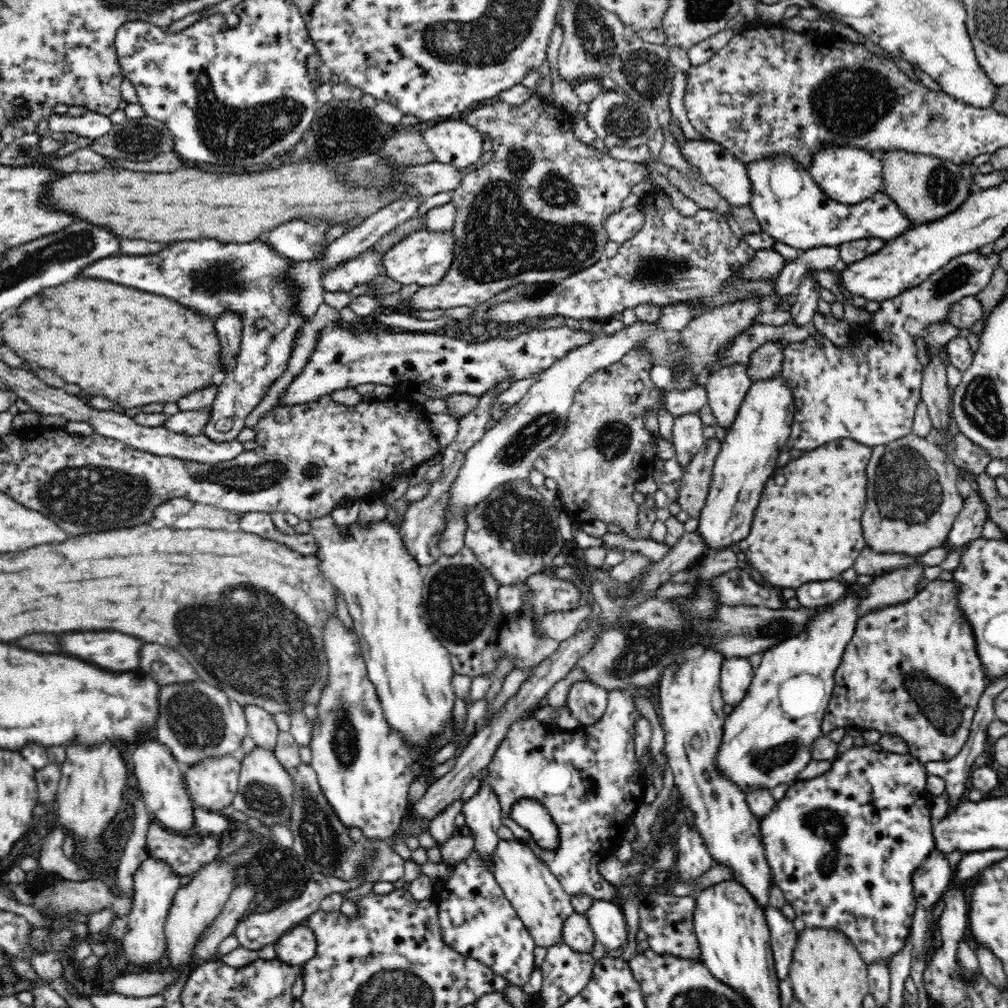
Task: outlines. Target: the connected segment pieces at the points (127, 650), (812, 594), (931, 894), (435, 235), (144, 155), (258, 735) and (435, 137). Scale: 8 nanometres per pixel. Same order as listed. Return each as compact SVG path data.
M84 632L62 636L64 652L116 673L135 670L144 643L122 632Z
M824 580L802 584L796 588L796 597L803 607L824 607L838 602L846 594L846 587L840 580Z
M934 848L934 852L928 854L922 866L918 866L912 874L917 904L924 906L926 910L934 908L934 904L943 898L944 892L949 888L951 874L947 854Z
M426 228L405 236L398 244L383 253L387 276L402 285L418 284L420 287L436 286L448 274L454 258L454 239L450 232L434 232Z
M144 115L137 119L127 118L122 124L113 124L108 134L93 139L92 144L87 147L96 152L96 154L112 159L123 158L130 162L144 162L152 160L159 154L174 151L174 141L164 123Z
M256 704L243 707L247 720L247 735L252 738L256 747L273 752L276 749L279 732L274 715Z
M459 117L445 118L444 121L424 130L422 136L436 157L436 161L454 165L457 169L463 170L469 166L474 166L484 154L482 133Z

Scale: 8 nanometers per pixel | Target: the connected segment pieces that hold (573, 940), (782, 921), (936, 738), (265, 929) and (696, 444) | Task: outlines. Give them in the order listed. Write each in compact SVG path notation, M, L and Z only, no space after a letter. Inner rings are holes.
M573 912L564 920L562 942L570 945L576 952L591 954L594 950L595 936L586 915Z
M772 906L763 910L770 931L770 946L772 947L777 978L783 980L790 973L798 931L781 910Z
M935 579L912 600L884 606L860 617L834 678L835 687L824 714L822 734L828 736L829 731L838 727L897 734L910 747L912 757L924 765L957 756L968 740L978 701L988 680L976 651L974 629L958 607L954 581Z
M313 873L310 882L306 884L305 890L294 900L274 908L270 912L247 913L246 917L235 927L234 934L237 936L239 946L253 951L258 951L268 944L275 943L286 931L304 921L320 909L322 900L333 893L345 893L359 888L363 884L362 877L354 877L350 880L342 880L332 875L326 876L322 873Z
M700 413L686 414L674 420L672 429L672 443L675 448L675 459L682 468L694 454L702 448L705 438Z

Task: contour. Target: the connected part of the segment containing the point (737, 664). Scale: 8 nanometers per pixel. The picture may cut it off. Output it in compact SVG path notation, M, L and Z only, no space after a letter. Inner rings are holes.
M724 658L720 668L720 688L725 704L735 707L744 698L753 676L754 668L747 658Z

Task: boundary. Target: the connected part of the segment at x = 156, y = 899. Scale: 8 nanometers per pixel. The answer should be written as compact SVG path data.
M148 857L134 873L134 898L132 912L126 917L128 932L122 949L134 968L149 969L165 962L165 922L176 892L181 888L181 876L164 860Z

